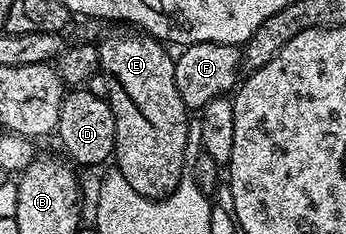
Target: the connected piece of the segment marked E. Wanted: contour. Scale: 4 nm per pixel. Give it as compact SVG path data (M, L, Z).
M129 32L133 34L113 34L110 38L102 37L97 46L97 60L99 63L100 73L105 75L107 80L107 88L109 89L109 97L107 99L109 107L113 110L115 116L115 166L121 171L122 176L127 180L127 184L131 184L131 188L135 188L135 192L139 192L139 196L147 196L148 198L167 198L172 194L175 187L183 181L187 174L187 155L185 149L189 143L189 131L191 123L190 111L183 104L183 100L179 96L179 88L175 88L175 58L171 53L168 54L166 47L162 45L158 39L149 37L144 32Z

